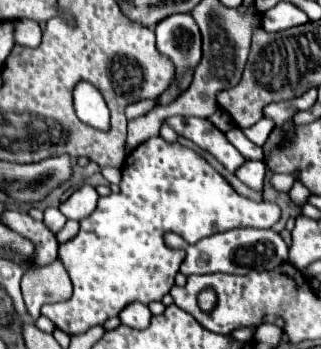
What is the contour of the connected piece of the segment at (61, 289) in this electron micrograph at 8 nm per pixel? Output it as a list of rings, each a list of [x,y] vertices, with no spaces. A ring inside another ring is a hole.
[[[61,258],[51,262],[39,270],[27,270],[21,280],[21,292],[27,306],[27,312],[37,318],[43,304],[61,302],[63,298],[71,298],[73,284]]]

